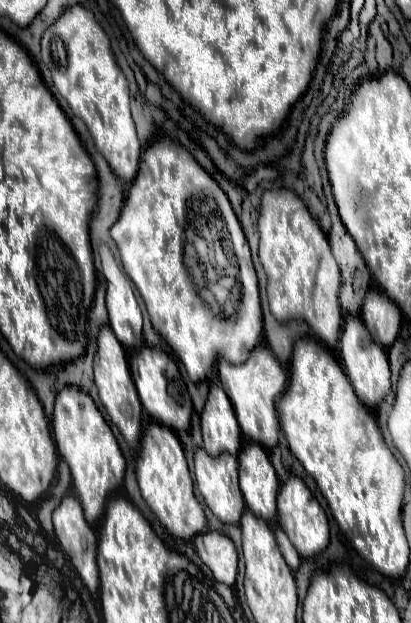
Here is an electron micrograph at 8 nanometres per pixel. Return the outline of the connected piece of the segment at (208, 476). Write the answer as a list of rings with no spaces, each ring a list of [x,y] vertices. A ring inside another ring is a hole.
[[[195,449],[195,481],[207,507],[221,523],[239,523],[245,503],[237,483],[237,459],[233,455],[209,457],[205,449]]]

